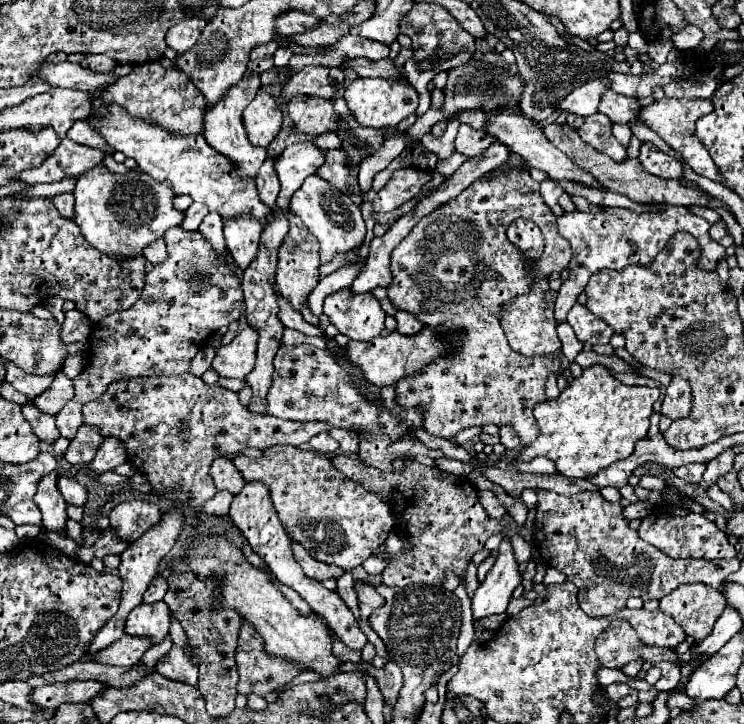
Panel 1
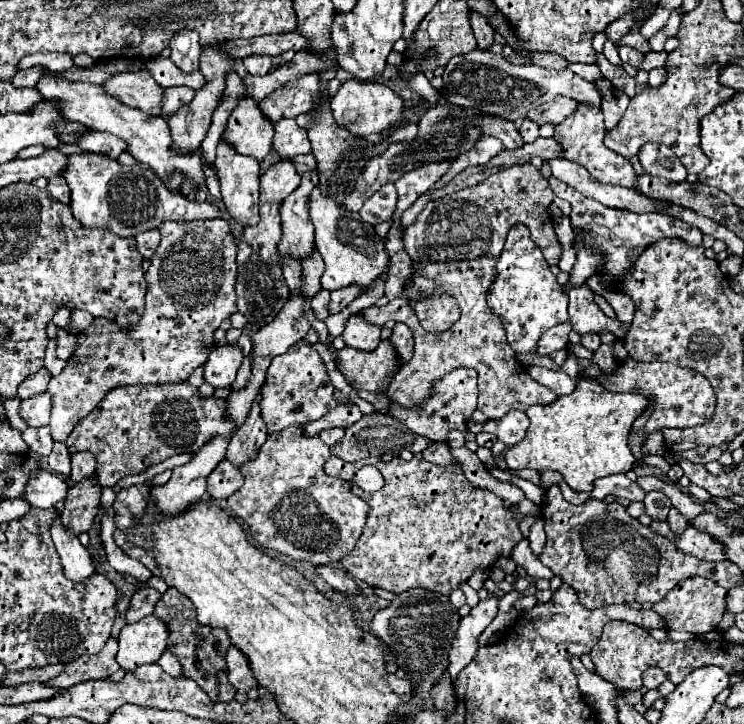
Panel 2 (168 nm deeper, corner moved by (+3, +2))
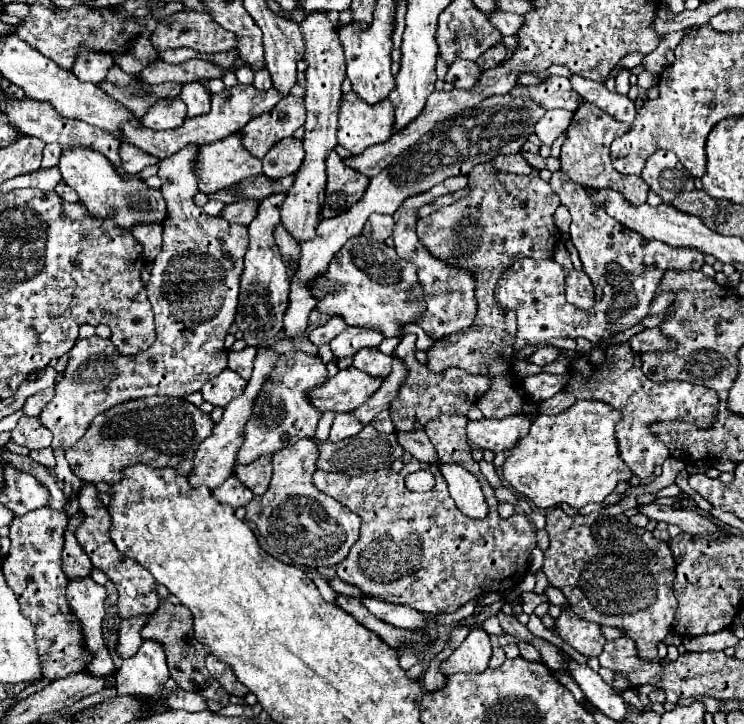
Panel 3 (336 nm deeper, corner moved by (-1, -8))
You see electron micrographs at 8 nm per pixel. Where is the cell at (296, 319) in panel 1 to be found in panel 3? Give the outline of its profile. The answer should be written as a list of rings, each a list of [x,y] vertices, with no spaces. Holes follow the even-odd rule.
[[[284,193],[264,197],[260,201],[254,221],[248,225],[250,245],[244,255],[244,271],[240,275],[240,307],[236,313],[236,325],[242,331],[244,341],[252,347],[276,343],[276,335],[282,329],[282,319],[288,307],[290,277],[274,243],[274,229],[280,223],[280,207],[284,199],[286,199]]]

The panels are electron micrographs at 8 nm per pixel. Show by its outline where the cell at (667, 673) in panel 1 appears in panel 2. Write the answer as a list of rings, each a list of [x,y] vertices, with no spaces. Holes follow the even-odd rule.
[[[652,667],[652,669],[648,669],[648,671],[644,673],[644,687],[646,687],[646,689],[658,689],[666,679],[668,679],[668,677],[664,677],[664,671],[662,671],[662,669]]]

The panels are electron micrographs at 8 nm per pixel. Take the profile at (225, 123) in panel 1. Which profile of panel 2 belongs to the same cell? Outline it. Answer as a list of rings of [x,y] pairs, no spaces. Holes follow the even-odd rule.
[[[220,141],[214,167],[220,179],[220,191],[222,191],[222,201],[226,205],[226,211],[242,225],[256,225],[256,221],[260,219],[258,217],[258,187],[260,187],[258,161],[252,161],[252,157],[244,157],[236,153],[230,145]]]

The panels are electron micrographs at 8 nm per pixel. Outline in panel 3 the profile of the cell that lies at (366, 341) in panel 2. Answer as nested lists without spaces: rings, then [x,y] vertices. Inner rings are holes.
[[[376,347],[372,349],[360,349],[354,357],[352,357],[352,365],[368,375],[378,375],[378,377],[386,377],[390,373],[390,365],[392,365],[392,355],[384,355],[380,353]]]

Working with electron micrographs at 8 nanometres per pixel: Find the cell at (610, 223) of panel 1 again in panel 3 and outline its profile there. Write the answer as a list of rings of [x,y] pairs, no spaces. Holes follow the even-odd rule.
[[[540,347],[536,353],[532,353],[530,357],[528,357],[528,361],[530,363],[534,363],[534,365],[548,365],[548,363],[552,363],[552,361],[556,361],[558,357],[560,357],[560,349],[558,347]]]

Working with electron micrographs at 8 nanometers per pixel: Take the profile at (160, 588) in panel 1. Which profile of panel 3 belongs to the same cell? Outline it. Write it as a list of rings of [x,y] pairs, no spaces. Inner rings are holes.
[[[136,615],[132,619],[124,619],[118,629],[118,653],[120,657],[130,657],[134,651],[138,651],[142,639],[140,631],[144,629],[144,623],[148,621],[148,615]]]

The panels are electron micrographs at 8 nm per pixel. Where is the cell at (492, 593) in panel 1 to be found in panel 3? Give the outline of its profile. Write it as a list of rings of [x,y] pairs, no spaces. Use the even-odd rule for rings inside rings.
[[[472,629],[462,645],[440,665],[440,671],[450,677],[458,671],[484,671],[492,655],[490,637],[484,629]]]

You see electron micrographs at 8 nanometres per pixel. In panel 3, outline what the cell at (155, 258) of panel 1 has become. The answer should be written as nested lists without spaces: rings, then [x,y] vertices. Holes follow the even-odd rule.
[[[152,223],[152,225],[138,225],[132,227],[132,235],[136,237],[136,241],[142,245],[144,255],[148,261],[154,261],[154,257],[160,253],[162,249],[162,225]]]

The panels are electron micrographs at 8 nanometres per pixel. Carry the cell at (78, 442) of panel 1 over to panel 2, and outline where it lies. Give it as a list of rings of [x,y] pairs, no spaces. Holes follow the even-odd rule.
[[[76,453],[72,455],[72,479],[80,483],[88,477],[94,477],[96,461],[92,461],[92,453]]]

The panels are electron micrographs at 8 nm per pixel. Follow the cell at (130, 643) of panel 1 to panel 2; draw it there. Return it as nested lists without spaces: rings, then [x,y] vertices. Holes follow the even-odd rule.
[[[110,639],[100,653],[90,655],[90,657],[78,657],[76,661],[68,661],[68,665],[64,665],[60,675],[46,681],[44,685],[64,691],[64,689],[70,689],[72,685],[78,685],[88,679],[106,679],[114,671],[118,671],[116,639]]]

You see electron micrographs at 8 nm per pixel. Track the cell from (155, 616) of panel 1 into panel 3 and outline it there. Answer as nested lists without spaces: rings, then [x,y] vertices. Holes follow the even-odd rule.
[[[152,639],[142,641],[138,653],[124,659],[114,677],[118,695],[156,699],[158,687],[170,677],[164,647]]]

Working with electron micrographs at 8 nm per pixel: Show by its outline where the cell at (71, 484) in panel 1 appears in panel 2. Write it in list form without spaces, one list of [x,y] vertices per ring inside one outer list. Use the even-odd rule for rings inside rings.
[[[38,469],[36,473],[30,473],[28,485],[24,487],[24,501],[28,501],[32,507],[54,507],[60,499],[64,499],[68,493],[66,481],[58,477],[52,471]]]

